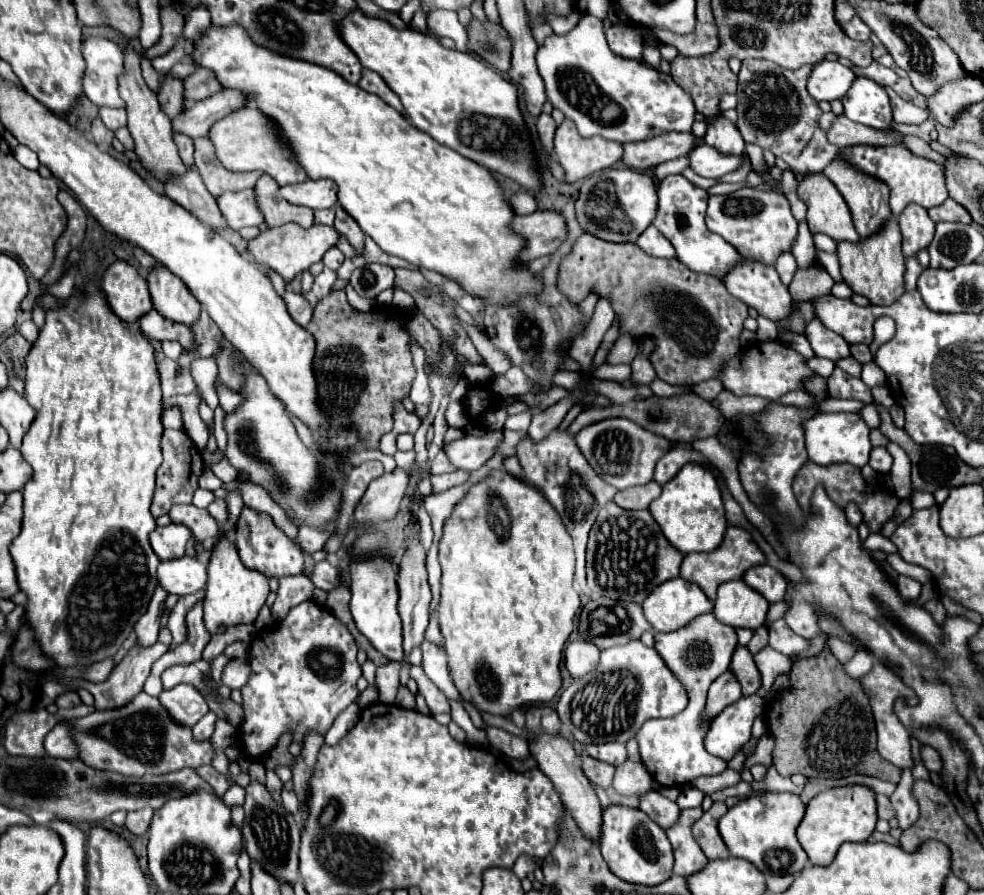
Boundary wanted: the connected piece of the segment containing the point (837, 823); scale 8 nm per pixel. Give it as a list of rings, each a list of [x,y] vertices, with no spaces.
[[[862,785],[836,787],[822,791],[808,803],[806,815],[798,825],[796,835],[812,865],[828,865],[842,843],[866,841],[876,827],[876,819],[878,815],[876,815],[876,801],[872,789]]]

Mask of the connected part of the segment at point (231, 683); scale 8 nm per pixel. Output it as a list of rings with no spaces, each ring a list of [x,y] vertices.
[[[230,659],[222,671],[222,683],[230,689],[240,689],[250,675],[250,665],[246,659]]]

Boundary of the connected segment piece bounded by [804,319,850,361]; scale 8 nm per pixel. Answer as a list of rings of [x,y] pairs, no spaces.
[[[818,319],[808,323],[804,333],[818,357],[828,357],[832,361],[838,361],[842,357],[850,357],[850,345],[834,331],[828,331]]]

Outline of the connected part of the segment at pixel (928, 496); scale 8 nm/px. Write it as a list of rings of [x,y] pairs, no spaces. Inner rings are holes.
[[[916,492],[911,496],[910,500],[914,510],[930,507],[936,504],[933,494],[928,492]]]

